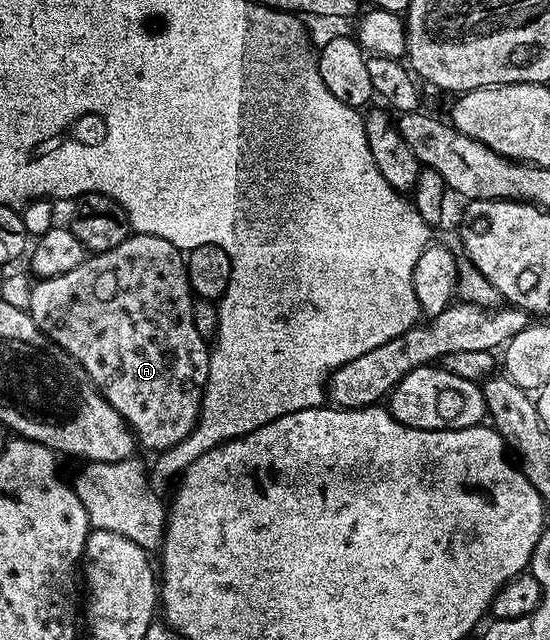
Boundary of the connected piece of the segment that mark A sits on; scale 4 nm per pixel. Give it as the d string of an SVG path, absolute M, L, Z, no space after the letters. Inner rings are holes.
M130 234L123 242L119 242L119 246L106 252L90 255L82 264L75 266L75 270L67 270L67 274L37 280L30 290L31 300L28 313L39 326L39 330L48 340L55 342L67 354L71 354L71 358L75 358L75 362L79 362L79 366L83 366L83 370L92 380L93 385L104 394L111 407L128 422L129 429L133 431L138 445L142 449L150 448L153 454L165 452L171 446L183 442L183 438L187 438L187 434L191 434L191 430L197 425L197 420L201 416L201 403L209 377L211 348L207 340L199 336L193 325L192 310L195 297L193 289L189 286L189 275L185 262L186 257L181 249L171 246L171 242L167 242L167 238Z

